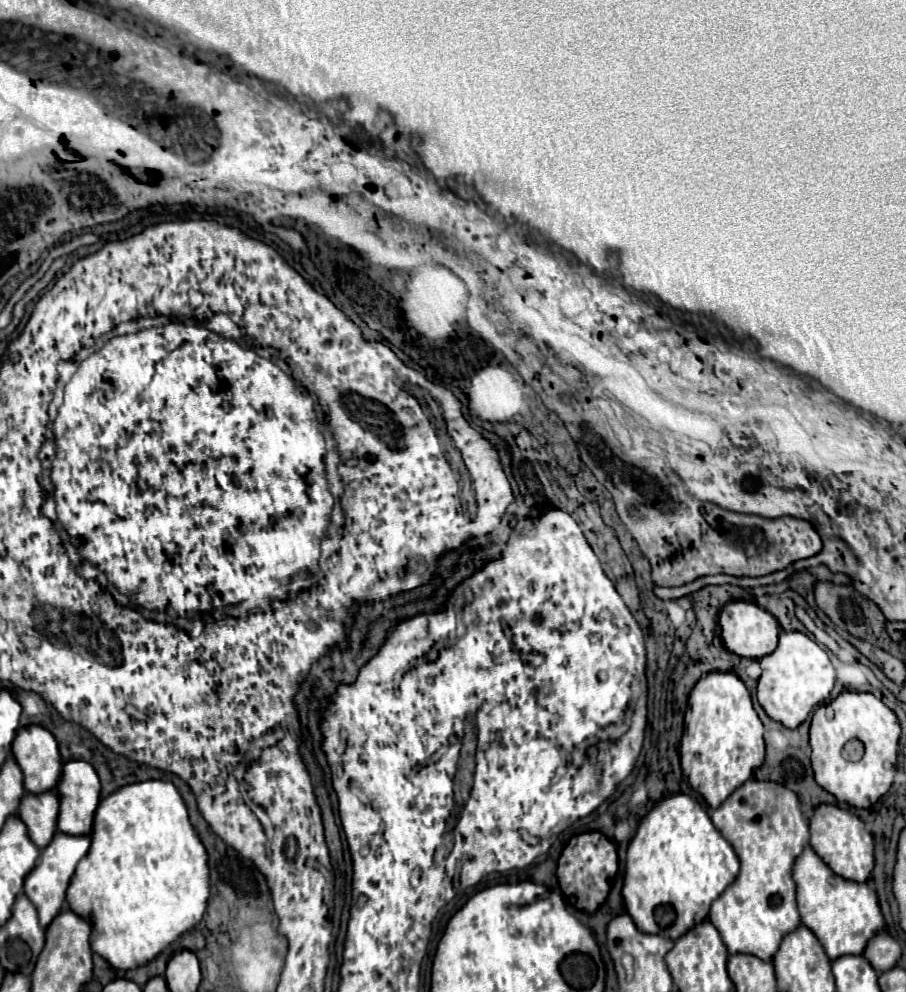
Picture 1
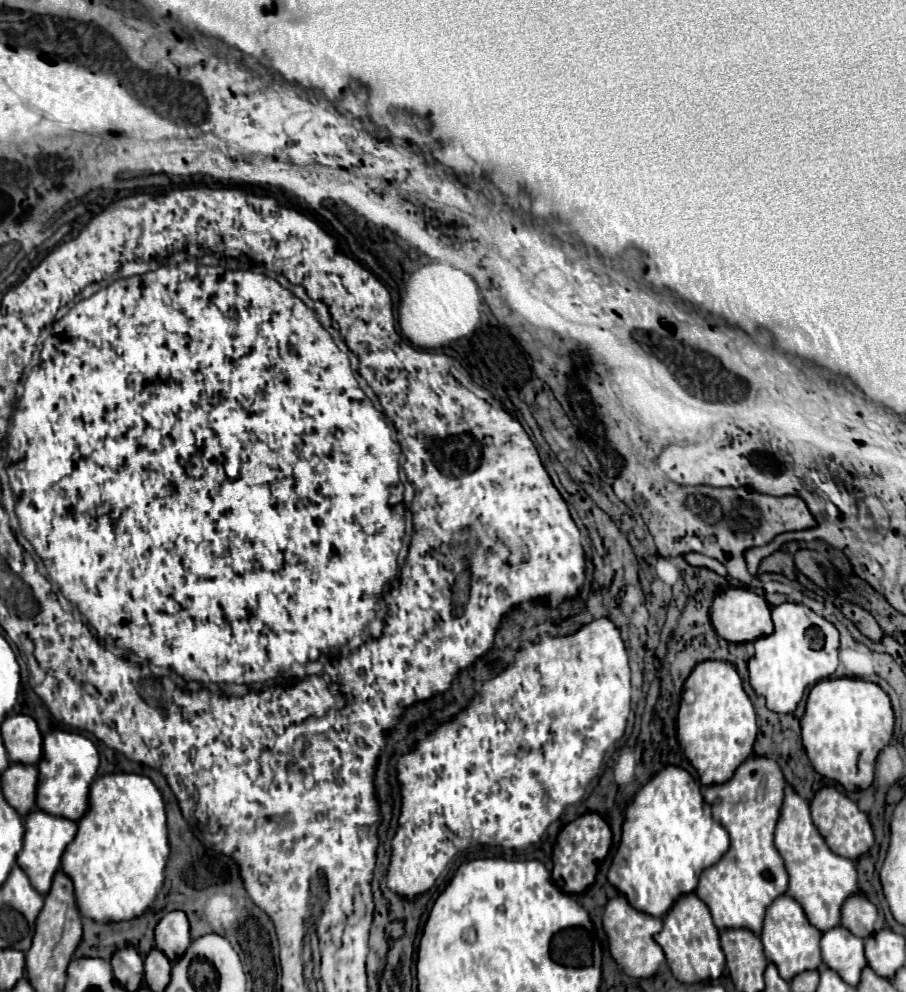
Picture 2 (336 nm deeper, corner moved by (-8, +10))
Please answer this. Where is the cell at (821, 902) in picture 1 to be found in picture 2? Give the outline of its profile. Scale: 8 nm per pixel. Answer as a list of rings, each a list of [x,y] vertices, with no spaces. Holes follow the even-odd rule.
[[[790,786],[786,788],[784,806],[780,812],[780,820],[774,834],[774,844],[778,852],[784,858],[790,884],[788,884],[788,896],[802,904],[810,924],[818,928],[820,932],[826,932],[830,928],[840,926],[842,920],[842,906],[844,902],[860,892],[858,886],[858,872],[856,864],[848,858],[836,856],[816,830],[812,818],[810,818],[810,804],[800,798]]]

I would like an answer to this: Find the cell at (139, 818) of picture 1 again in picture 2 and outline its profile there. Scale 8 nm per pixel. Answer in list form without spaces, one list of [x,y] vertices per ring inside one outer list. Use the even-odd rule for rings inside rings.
[[[108,774],[92,782],[90,810],[62,856],[62,872],[74,882],[82,916],[94,922],[122,922],[142,916],[160,894],[170,860],[168,818],[160,790],[148,776]]]

